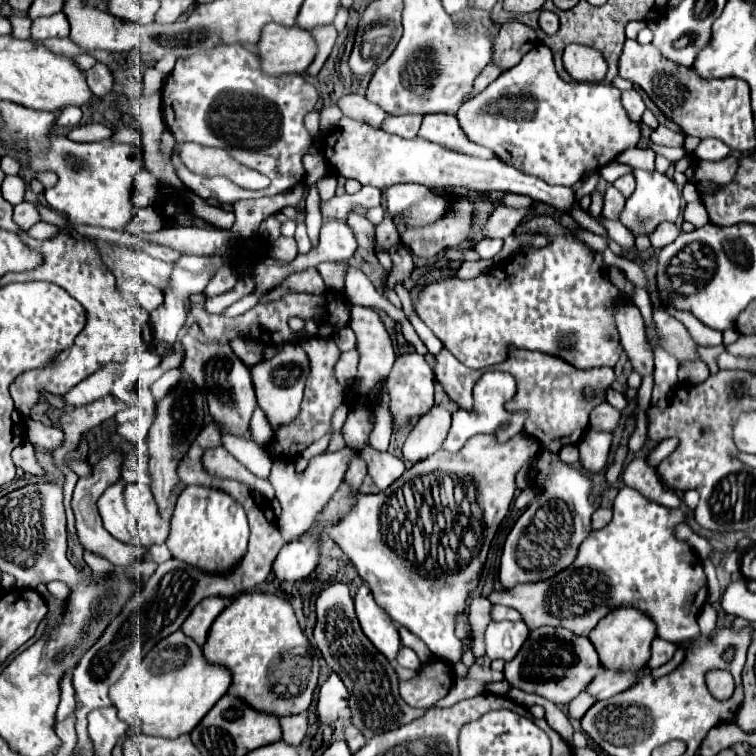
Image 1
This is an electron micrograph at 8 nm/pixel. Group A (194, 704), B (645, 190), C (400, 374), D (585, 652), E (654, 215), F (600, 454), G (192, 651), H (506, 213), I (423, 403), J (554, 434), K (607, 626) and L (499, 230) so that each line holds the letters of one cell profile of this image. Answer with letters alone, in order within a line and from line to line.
A G
B E
C I
D
F
H L
J
K

